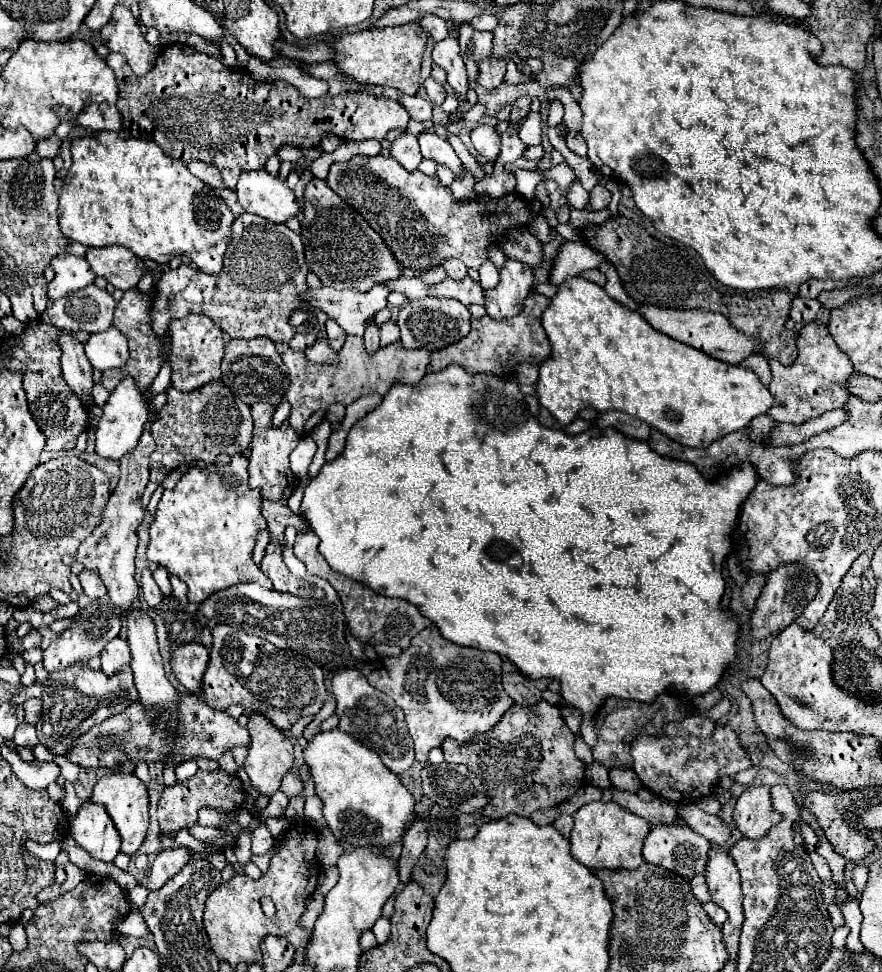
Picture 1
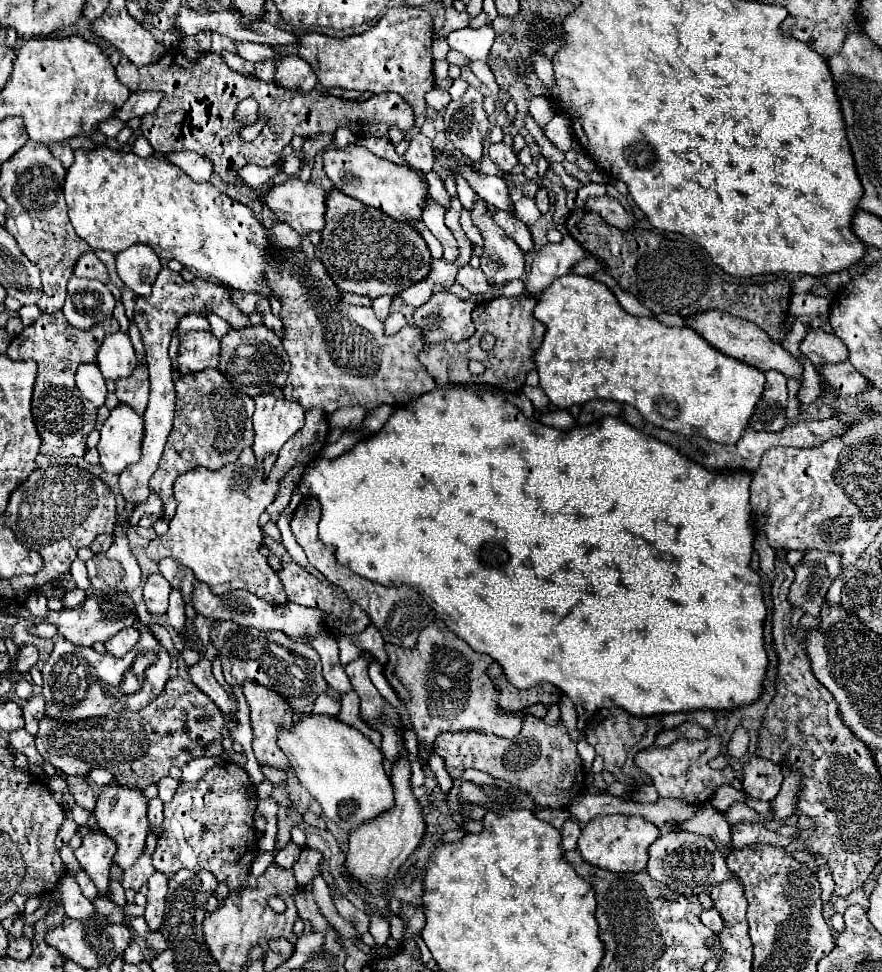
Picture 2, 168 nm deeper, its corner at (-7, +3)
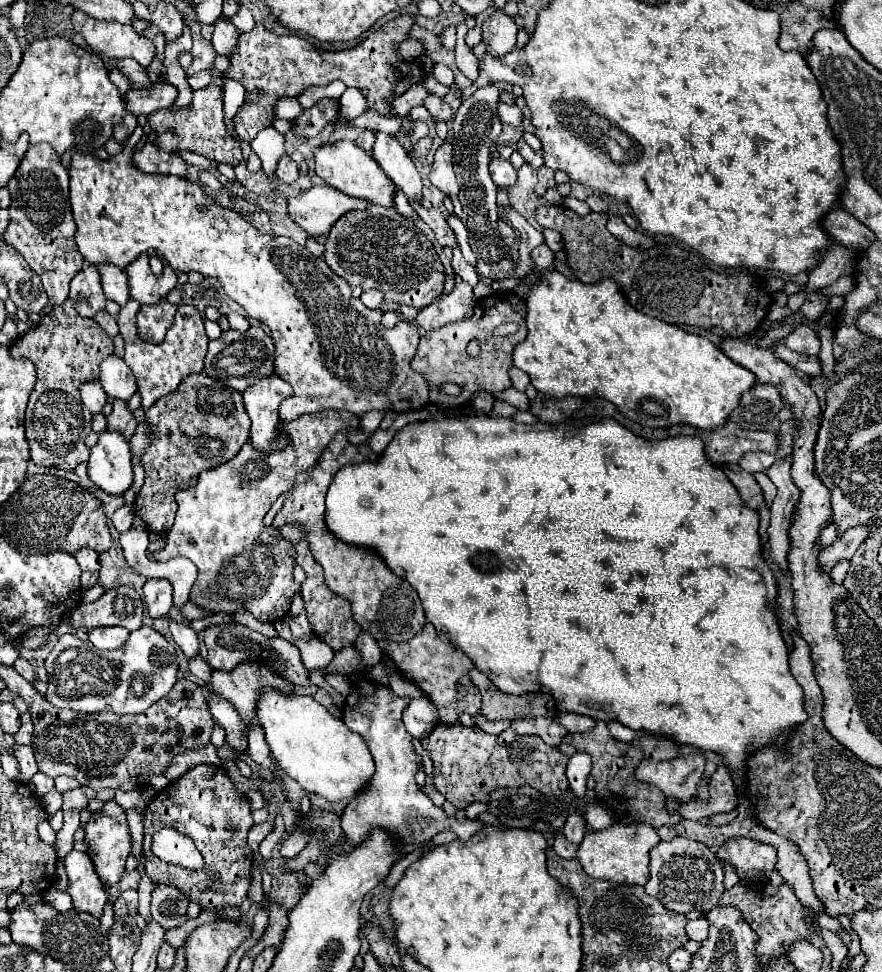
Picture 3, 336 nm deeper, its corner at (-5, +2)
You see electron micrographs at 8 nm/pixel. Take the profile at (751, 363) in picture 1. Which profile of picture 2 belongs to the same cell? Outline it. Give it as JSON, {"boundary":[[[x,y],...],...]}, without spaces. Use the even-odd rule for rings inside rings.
{"boundary":[[[777,370],[765,372],[765,378],[765,390],[749,426],[755,430],[779,432],[785,428],[787,420],[787,378]]]}

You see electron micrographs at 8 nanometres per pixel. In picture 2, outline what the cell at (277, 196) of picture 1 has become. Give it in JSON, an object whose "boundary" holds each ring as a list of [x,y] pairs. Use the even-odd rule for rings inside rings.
{"boundary":[[[293,176],[283,184],[269,188],[265,202],[281,222],[287,222],[295,232],[299,232],[303,242],[309,240],[309,232],[323,230],[327,192],[319,184],[301,182]]]}

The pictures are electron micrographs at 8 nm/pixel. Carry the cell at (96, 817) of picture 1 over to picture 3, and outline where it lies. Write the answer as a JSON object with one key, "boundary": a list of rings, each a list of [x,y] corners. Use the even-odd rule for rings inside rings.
{"boundary":[[[73,849],[63,859],[63,863],[67,869],[67,877],[69,877],[67,893],[73,899],[73,909],[101,917],[107,895],[103,891],[101,879],[95,873],[95,865],[91,857],[85,851]]]}

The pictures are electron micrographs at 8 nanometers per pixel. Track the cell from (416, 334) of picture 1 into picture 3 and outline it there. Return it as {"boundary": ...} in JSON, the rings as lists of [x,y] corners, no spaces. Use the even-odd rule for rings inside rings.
{"boundary":[[[461,281],[453,287],[451,293],[435,299],[431,305],[421,309],[415,317],[415,323],[423,331],[437,331],[447,323],[469,319],[473,315],[473,309],[475,309],[473,287]]]}

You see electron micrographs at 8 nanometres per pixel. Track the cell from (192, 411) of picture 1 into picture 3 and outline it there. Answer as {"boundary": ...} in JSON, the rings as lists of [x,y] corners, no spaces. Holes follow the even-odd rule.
{"boundary":[[[205,373],[189,375],[181,385],[169,393],[169,397],[161,397],[147,409],[147,421],[153,425],[155,439],[147,453],[143,455],[143,467],[145,467],[145,483],[141,491],[137,493],[137,499],[133,503],[135,515],[139,515],[149,531],[167,533],[173,525],[175,517],[175,493],[179,489],[189,489],[197,483],[197,475],[207,469],[215,469],[227,461],[231,461],[241,447],[249,439],[249,415],[243,405],[243,395],[235,389],[229,389],[227,385],[221,385],[219,381],[211,379]]]}

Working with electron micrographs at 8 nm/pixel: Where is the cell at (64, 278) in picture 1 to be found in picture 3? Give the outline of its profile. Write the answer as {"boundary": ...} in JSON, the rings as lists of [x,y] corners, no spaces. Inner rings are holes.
{"boundary":[[[105,263],[95,267],[101,275],[101,285],[107,299],[113,299],[119,305],[125,305],[125,301],[129,301],[129,285],[127,285],[125,271],[117,265],[105,265]]]}

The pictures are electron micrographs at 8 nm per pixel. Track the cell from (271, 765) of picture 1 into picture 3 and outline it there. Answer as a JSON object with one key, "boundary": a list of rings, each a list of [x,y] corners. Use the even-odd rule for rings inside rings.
{"boundary":[[[253,663],[239,665],[231,673],[213,671],[213,677],[208,684],[209,691],[221,693],[229,701],[233,701],[247,725],[251,725],[251,721],[257,721],[257,701],[263,687],[277,689],[285,695],[293,693],[293,685],[277,677],[277,673],[269,673],[269,669],[265,669],[263,665]]]}

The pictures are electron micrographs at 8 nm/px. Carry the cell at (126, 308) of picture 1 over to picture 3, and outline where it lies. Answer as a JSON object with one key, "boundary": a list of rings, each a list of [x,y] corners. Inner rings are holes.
{"boundary":[[[115,399],[113,401],[113,413],[107,417],[109,421],[109,429],[117,429],[121,433],[125,433],[125,437],[129,439],[137,427],[137,421],[133,417],[133,413],[129,411],[127,407],[127,401],[121,401],[121,399]]]}

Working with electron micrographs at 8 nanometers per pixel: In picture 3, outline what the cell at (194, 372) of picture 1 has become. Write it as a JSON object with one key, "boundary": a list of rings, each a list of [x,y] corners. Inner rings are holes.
{"boundary":[[[129,299],[121,307],[121,311],[117,315],[117,323],[119,323],[121,335],[125,339],[125,355],[123,355],[123,359],[127,361],[127,365],[133,371],[133,375],[137,377],[137,387],[139,387],[139,393],[143,397],[143,407],[147,409],[149,405],[153,405],[153,401],[157,401],[163,395],[167,395],[173,389],[177,389],[177,385],[185,377],[189,377],[191,373],[201,373],[203,371],[209,337],[205,333],[203,319],[201,319],[201,313],[197,311],[197,307],[181,303],[177,307],[177,315],[175,315],[173,327],[169,331],[169,337],[165,337],[165,341],[161,345],[147,343],[147,341],[143,341],[137,335],[137,321],[135,321],[137,319],[137,311],[139,311],[137,301]]]}

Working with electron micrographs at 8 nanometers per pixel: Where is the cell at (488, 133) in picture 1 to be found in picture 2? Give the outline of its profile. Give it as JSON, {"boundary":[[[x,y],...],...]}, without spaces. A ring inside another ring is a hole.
{"boundary":[[[503,142],[489,146],[489,158],[497,164],[497,168],[503,174],[509,174],[509,170],[513,170],[517,166],[517,156],[515,156],[513,148],[503,144]]]}

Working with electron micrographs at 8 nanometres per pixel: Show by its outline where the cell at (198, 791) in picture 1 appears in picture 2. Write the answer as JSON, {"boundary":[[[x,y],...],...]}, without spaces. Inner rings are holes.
{"boundary":[[[235,762],[213,766],[201,780],[179,784],[171,802],[163,810],[163,834],[151,856],[153,868],[171,878],[177,870],[207,870],[217,882],[225,882],[229,892],[247,886],[249,868],[255,860],[259,846],[253,826],[257,808],[257,786],[249,774]]]}

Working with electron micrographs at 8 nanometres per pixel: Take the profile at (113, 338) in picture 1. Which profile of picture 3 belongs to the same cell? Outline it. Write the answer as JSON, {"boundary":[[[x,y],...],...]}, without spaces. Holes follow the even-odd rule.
{"boundary":[[[109,355],[99,365],[99,381],[107,395],[115,399],[129,399],[137,391],[137,383],[133,373],[129,373],[129,365],[125,365],[123,357]]]}

